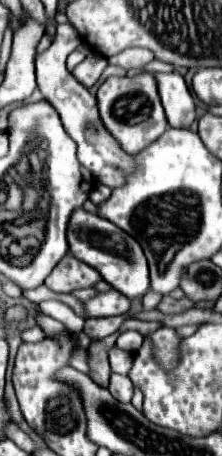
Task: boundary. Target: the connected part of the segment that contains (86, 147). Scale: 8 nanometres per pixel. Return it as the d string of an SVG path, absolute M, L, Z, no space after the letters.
M70 23L58 24L55 39L51 44L51 47L55 48L46 49L36 55L36 81L44 99L50 105L54 105L54 109L58 111L66 133L78 145L80 163L94 173L96 181L114 189L122 185L122 181L126 179L126 173L134 171L134 161L132 161L132 155L124 153L120 145L110 137L110 133L106 133L98 117L96 97L90 95L90 91L66 69L66 57L80 45L80 41L82 37L78 37L78 31Z

